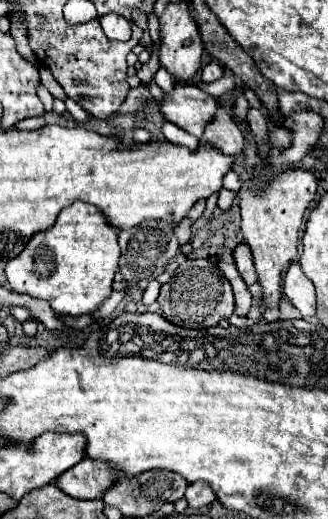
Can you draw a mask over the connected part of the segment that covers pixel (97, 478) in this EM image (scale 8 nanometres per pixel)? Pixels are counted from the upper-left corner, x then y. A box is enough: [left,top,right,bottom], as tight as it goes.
[56,459,120,499]

